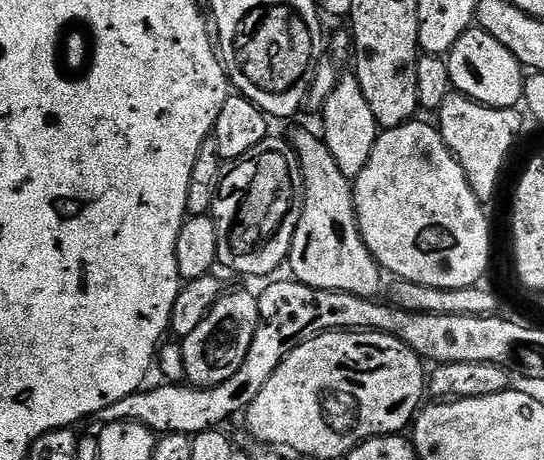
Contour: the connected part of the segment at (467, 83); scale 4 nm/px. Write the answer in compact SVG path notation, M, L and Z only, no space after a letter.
M479 25L469 28L459 41L449 50L447 56L449 72L451 73L451 85L453 91L459 95L465 95L468 99L474 99L495 109L516 108L525 97L526 68L507 49L507 45L499 45L491 33L487 33Z

